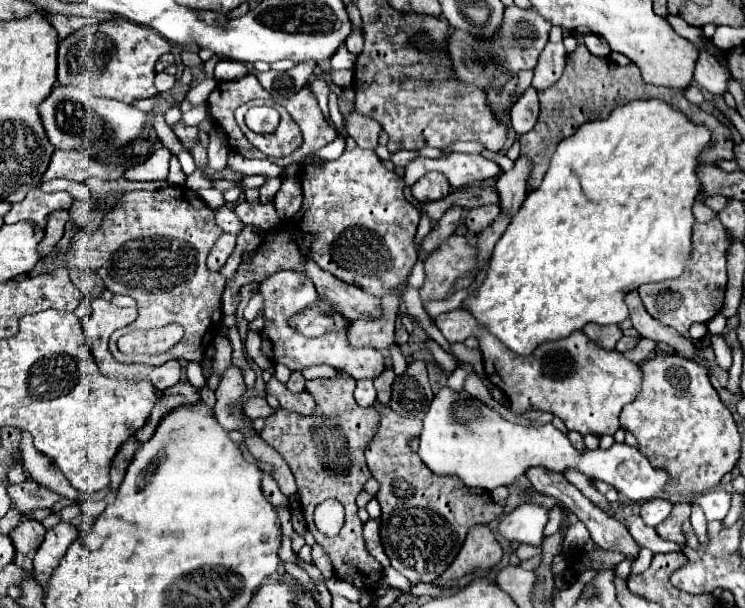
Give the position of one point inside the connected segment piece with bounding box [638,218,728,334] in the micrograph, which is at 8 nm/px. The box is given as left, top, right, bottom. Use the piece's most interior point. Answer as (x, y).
(697, 296)

